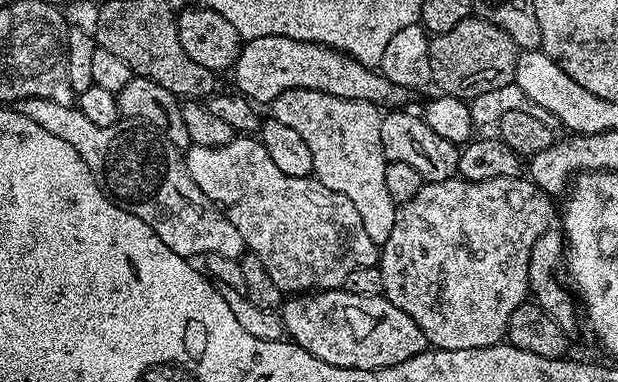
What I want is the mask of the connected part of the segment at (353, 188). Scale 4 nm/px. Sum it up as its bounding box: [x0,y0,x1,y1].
[270,90,398,246]

